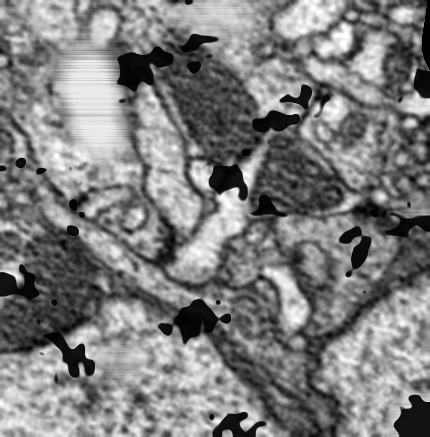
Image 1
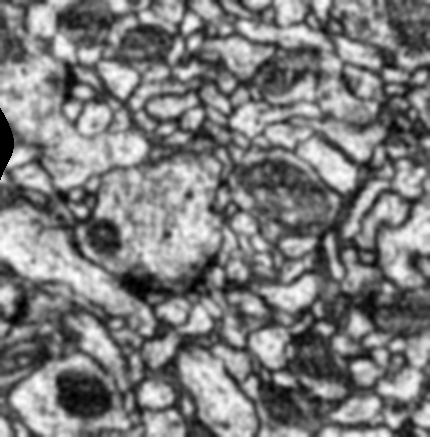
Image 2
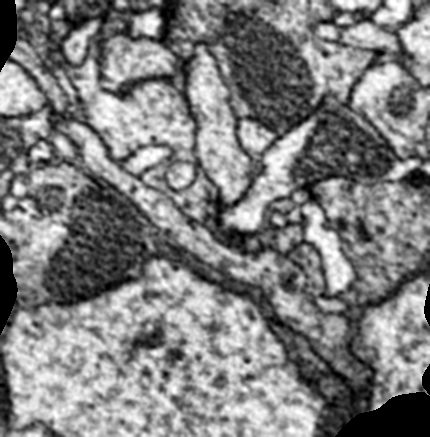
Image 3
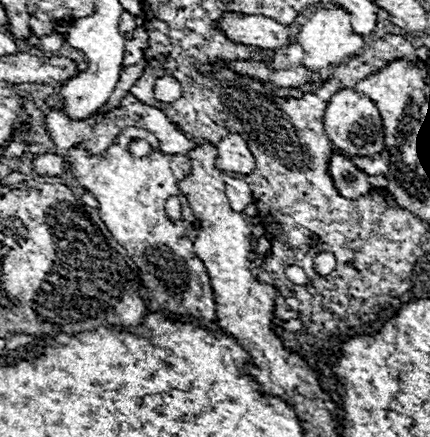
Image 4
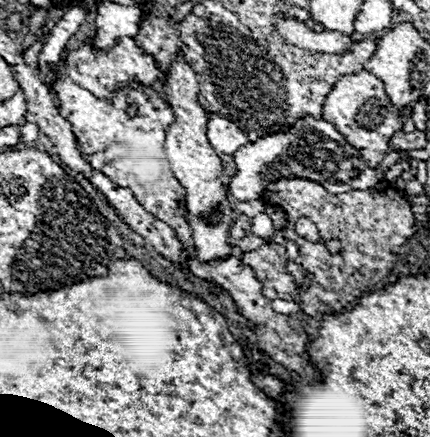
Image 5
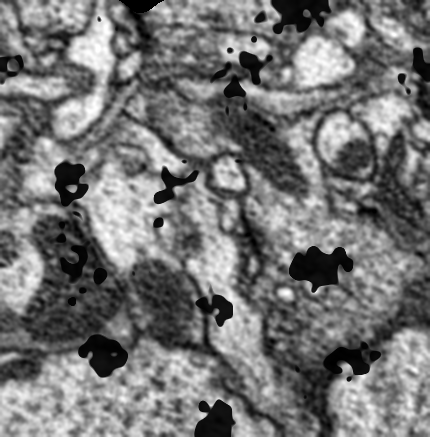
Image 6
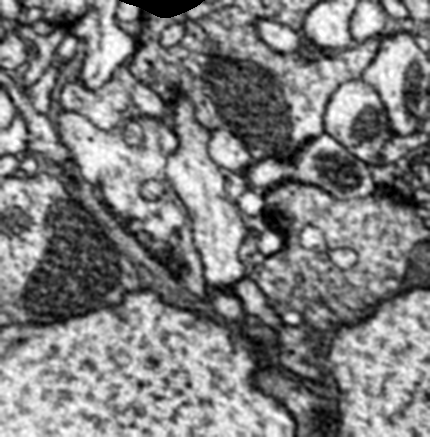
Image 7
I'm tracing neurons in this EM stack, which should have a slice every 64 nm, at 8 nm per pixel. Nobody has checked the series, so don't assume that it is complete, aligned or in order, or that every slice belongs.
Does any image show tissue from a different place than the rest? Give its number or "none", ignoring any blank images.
2

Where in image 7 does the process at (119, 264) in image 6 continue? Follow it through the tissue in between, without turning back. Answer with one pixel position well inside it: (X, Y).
(105, 160)

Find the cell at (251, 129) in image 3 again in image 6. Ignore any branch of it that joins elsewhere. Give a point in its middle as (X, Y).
(227, 174)

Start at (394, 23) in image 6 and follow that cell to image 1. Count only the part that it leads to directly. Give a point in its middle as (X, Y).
(408, 14)

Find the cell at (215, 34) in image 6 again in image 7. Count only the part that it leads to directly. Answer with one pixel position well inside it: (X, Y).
(283, 39)

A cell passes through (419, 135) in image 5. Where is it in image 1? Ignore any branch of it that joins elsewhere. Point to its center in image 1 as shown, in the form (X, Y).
(403, 160)

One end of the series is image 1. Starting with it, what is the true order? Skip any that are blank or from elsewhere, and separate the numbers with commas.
1, 3, 5, 7, 4, 6

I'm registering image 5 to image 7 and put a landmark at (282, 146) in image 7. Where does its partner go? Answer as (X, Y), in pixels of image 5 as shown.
(280, 133)

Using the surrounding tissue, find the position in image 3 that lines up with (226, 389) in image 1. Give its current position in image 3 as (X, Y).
(265, 352)

